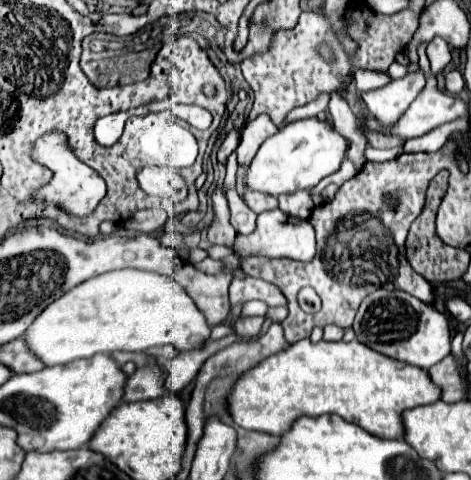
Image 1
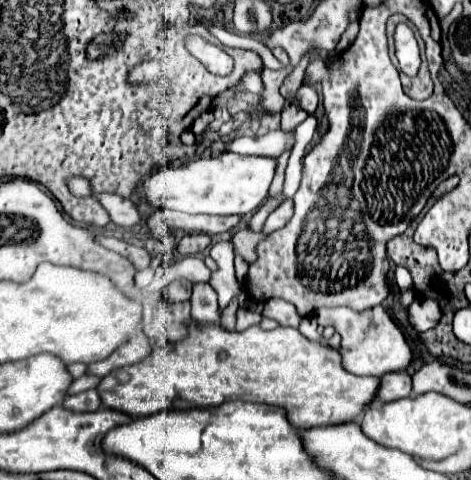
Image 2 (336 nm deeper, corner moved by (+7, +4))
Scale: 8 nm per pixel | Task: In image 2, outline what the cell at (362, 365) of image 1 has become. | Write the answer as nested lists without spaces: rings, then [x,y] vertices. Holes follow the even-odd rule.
[[[195,322],[189,324],[189,338],[181,342],[169,342],[165,336],[157,336],[153,344],[153,352],[149,358],[119,368],[115,374],[107,374],[99,384],[101,400],[107,408],[121,410],[129,416],[141,418],[151,416],[161,410],[191,410],[191,408],[207,408],[221,406],[229,400],[245,400],[245,402],[261,402],[273,404],[287,410],[293,426],[301,430],[309,430],[315,426],[335,426],[357,422],[361,414],[375,402],[379,392],[381,378],[377,376],[355,376],[347,372],[341,364],[341,354],[325,342],[313,342],[305,338],[295,328],[275,328],[261,330],[259,326],[251,326],[243,332],[227,332],[219,324],[199,328]]]

